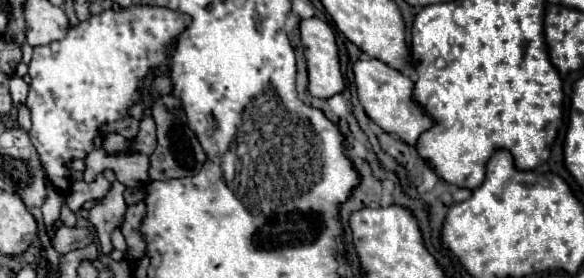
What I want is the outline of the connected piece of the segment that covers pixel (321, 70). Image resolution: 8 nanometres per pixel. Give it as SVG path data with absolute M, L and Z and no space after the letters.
M319 18L301 20L301 42L305 46L309 70L309 92L315 98L325 100L341 94L345 80L341 74L339 48L333 28Z

